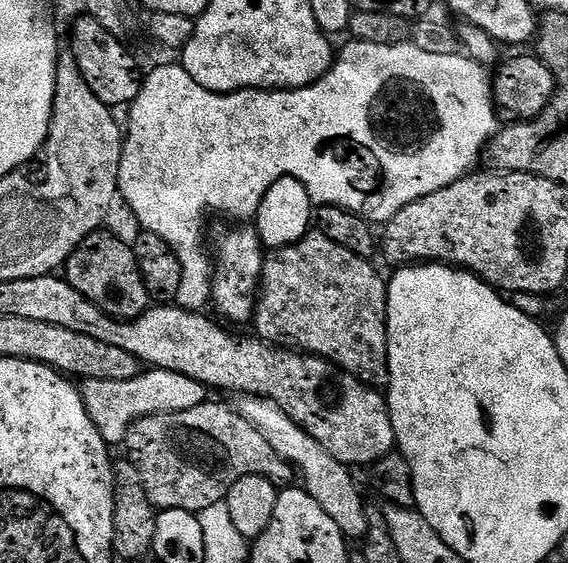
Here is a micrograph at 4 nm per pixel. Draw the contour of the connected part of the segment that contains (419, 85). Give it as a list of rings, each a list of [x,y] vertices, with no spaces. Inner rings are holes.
[[[349,41],[345,48],[340,48],[335,62],[329,72],[319,81],[315,81],[306,87],[297,87],[294,91],[230,91],[228,95],[220,95],[214,91],[203,89],[180,65],[174,67],[157,67],[153,72],[144,76],[139,93],[133,103],[128,104],[129,127],[123,131],[123,146],[121,149],[121,164],[119,165],[120,198],[125,199],[127,206],[133,210],[135,218],[141,222],[141,231],[155,233],[155,237],[163,237],[167,245],[179,257],[179,265],[183,265],[183,281],[179,284],[180,306],[194,309],[200,312],[210,306],[213,298],[213,269],[214,256],[205,248],[205,218],[209,211],[218,211],[233,221],[253,221],[257,218],[257,210],[271,185],[279,181],[284,175],[290,175],[297,179],[307,189],[314,204],[322,207],[342,207],[351,213],[360,215],[369,220],[373,225],[384,225],[389,222],[399,209],[411,205],[411,201],[419,201],[447,185],[451,185],[456,179],[462,179],[464,175],[474,170],[473,162],[482,158],[487,144],[496,136],[499,130],[499,112],[493,102],[493,84],[491,75],[486,68],[475,62],[474,59],[464,54],[451,57],[439,57],[435,53],[423,53],[423,49],[414,47],[412,42],[396,43],[395,45],[375,45],[374,43],[359,43]]]

